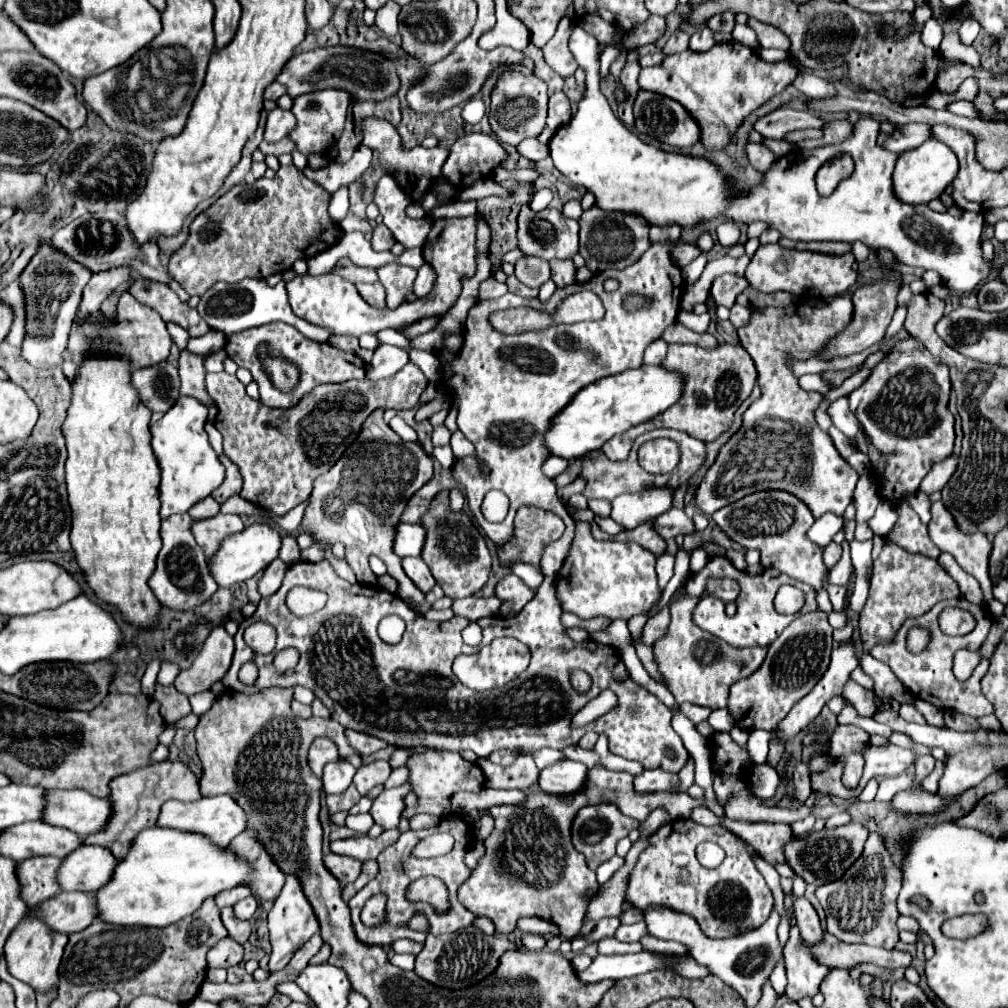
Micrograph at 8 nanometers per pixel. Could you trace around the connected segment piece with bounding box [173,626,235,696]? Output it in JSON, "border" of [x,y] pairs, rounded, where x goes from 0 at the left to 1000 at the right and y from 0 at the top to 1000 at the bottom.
{"border":[[[221,621],[211,623],[193,659],[189,659],[189,663],[186,665],[180,665],[172,681],[186,690],[207,685],[227,665],[231,655],[231,643],[231,631],[227,631]]]}

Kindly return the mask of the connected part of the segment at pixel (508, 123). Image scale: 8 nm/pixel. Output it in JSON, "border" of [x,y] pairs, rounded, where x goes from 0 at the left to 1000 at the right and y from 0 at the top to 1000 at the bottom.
{"border":[[[513,69],[497,71],[487,89],[487,111],[485,123],[495,141],[513,145],[521,137],[531,137],[541,127],[543,117],[543,83],[533,77]]]}

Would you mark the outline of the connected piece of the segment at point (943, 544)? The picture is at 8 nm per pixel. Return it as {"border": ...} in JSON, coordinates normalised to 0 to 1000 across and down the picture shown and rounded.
{"border":[[[926,498],[924,510],[926,510],[926,514],[924,514],[924,518],[922,518],[922,532],[924,532],[924,536],[930,540],[930,544],[932,544],[934,548],[941,548],[941,550],[949,556],[949,560],[973,579],[977,597],[983,597],[983,595],[985,595],[985,579],[983,579],[983,573],[981,573],[981,550],[983,550],[985,540],[983,540],[983,538],[979,536],[979,532],[973,530],[973,528],[967,528],[967,530],[955,528],[955,526],[949,522],[949,518],[945,516],[943,508],[941,508],[934,498]]]}

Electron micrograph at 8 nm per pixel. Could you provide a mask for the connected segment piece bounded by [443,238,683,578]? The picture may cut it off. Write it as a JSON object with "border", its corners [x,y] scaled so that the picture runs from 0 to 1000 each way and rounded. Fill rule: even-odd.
{"border":[[[674,236],[672,240],[646,242],[646,246],[636,254],[634,260],[622,264],[620,268],[594,270],[578,284],[566,282],[551,290],[541,306],[537,306],[537,300],[533,296],[523,298],[507,290],[503,290],[495,298],[473,300],[463,313],[463,331],[459,345],[449,359],[439,361],[439,381],[449,391],[449,395],[455,397],[453,423],[461,431],[461,435],[469,438],[473,454],[485,464],[485,470],[479,470],[475,456],[469,452],[453,456],[449,462],[449,472],[455,476],[455,480],[459,480],[465,496],[465,506],[475,516],[475,522],[481,526],[481,530],[493,542],[505,538],[509,534],[509,516],[515,502],[533,502],[547,506],[561,518],[559,532],[549,540],[543,540],[537,552],[537,567],[543,573],[551,573],[551,569],[559,562],[559,556],[563,554],[570,532],[570,516],[555,496],[551,478],[537,468],[539,458],[547,452],[547,448],[543,448],[541,444],[541,429],[547,421],[547,415],[551,415],[576,385],[600,373],[608,373],[624,365],[634,365],[638,361],[640,345],[646,339],[654,337],[658,333],[658,327],[670,319],[678,290],[678,274],[676,266],[668,262],[666,248],[674,240],[678,238]],[[602,276],[610,276],[614,280],[614,286],[610,290],[598,288],[598,280]],[[576,286],[586,288],[596,296],[600,313],[594,319],[559,321],[541,325],[537,329],[519,329],[511,333],[501,333],[485,321],[485,310],[501,306],[521,304],[549,312],[553,308],[553,302],[557,302],[563,294],[574,290]],[[626,293],[638,294],[646,300],[636,308],[622,310],[616,300]],[[553,329],[564,329],[566,333],[570,333],[574,337],[574,345],[557,347],[551,341]],[[487,484],[501,488],[507,498],[503,514],[495,520],[481,516],[481,512],[477,510],[477,498]]]}

